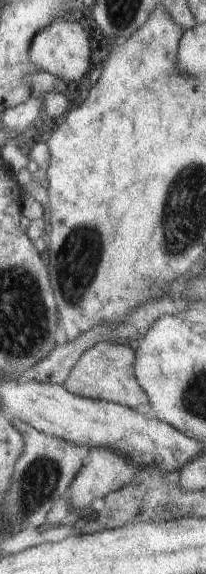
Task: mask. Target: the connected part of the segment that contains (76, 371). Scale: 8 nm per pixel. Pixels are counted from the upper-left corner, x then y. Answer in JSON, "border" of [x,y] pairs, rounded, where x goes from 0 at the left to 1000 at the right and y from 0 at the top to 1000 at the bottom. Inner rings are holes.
{"border":[[[519,594],[476,596],[369,627],[301,672],[369,690],[529,699],[631,713],[675,704],[723,704],[714,688],[655,659],[650,613],[626,603]]]}

